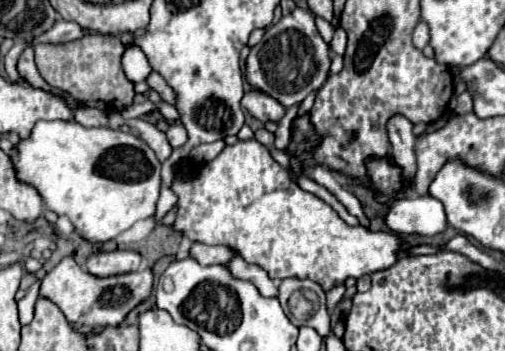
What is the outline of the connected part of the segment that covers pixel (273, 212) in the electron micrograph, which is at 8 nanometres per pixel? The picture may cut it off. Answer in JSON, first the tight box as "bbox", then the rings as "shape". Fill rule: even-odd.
{"bbox":[173,139,403,291],"shape":[[[249,139],[249,141],[237,141],[235,145],[227,145],[213,161],[211,165],[205,163],[205,165],[199,165],[197,171],[195,171],[195,179],[193,181],[185,181],[185,175],[191,171],[191,167],[187,165],[179,165],[177,167],[177,177],[175,177],[175,183],[173,183],[173,191],[175,195],[179,197],[177,201],[177,219],[175,219],[175,229],[177,231],[183,231],[191,241],[201,241],[201,243],[207,243],[207,245],[227,245],[231,249],[235,249],[247,263],[255,263],[255,265],[261,265],[271,279],[287,279],[287,277],[299,277],[299,279],[313,279],[317,281],[325,291],[331,289],[333,285],[337,283],[343,283],[347,277],[363,277],[363,275],[371,275],[371,273],[377,273],[377,271],[383,271],[383,269],[389,269],[391,265],[395,265],[395,261],[399,259],[399,253],[403,249],[403,239],[395,233],[389,233],[389,231],[371,231],[371,229],[365,229],[363,225],[347,225],[327,203],[323,203],[321,199],[317,199],[315,195],[303,191],[295,181],[291,181],[289,173],[271,157],[269,149],[265,145],[261,145],[259,141],[255,139]]]}

